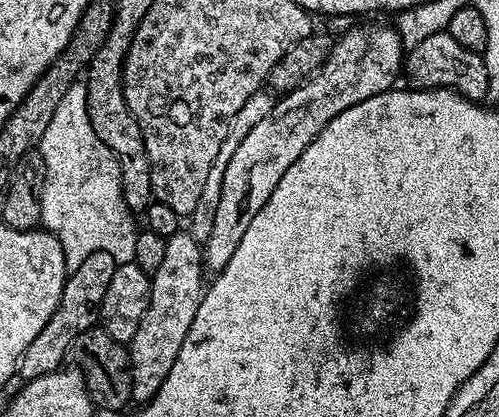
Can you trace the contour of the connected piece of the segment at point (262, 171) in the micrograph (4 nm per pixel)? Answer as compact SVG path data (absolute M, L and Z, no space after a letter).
M359 25L338 36L323 66L295 90L286 92L276 102L269 117L253 125L245 141L237 145L233 157L229 157L229 165L225 165L225 177L221 181L221 201L217 201L217 213L213 217L213 231L202 244L203 266L208 272L218 273L229 265L229 257L233 257L237 245L241 245L245 229L249 229L253 217L261 213L265 201L273 197L273 189L277 189L281 177L289 173L289 165L305 153L307 146L319 136L321 129L329 125L329 121L333 121L333 117L396 86L395 78L398 75L400 78L405 58L402 37L391 25L363 27Z

